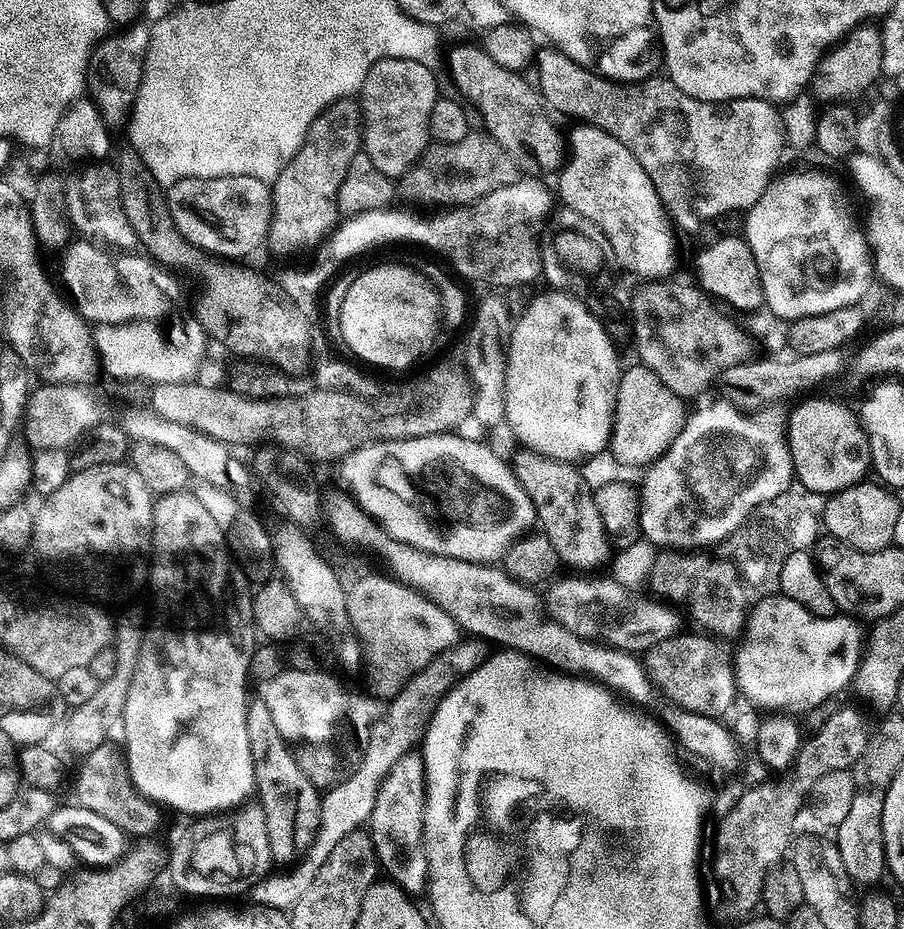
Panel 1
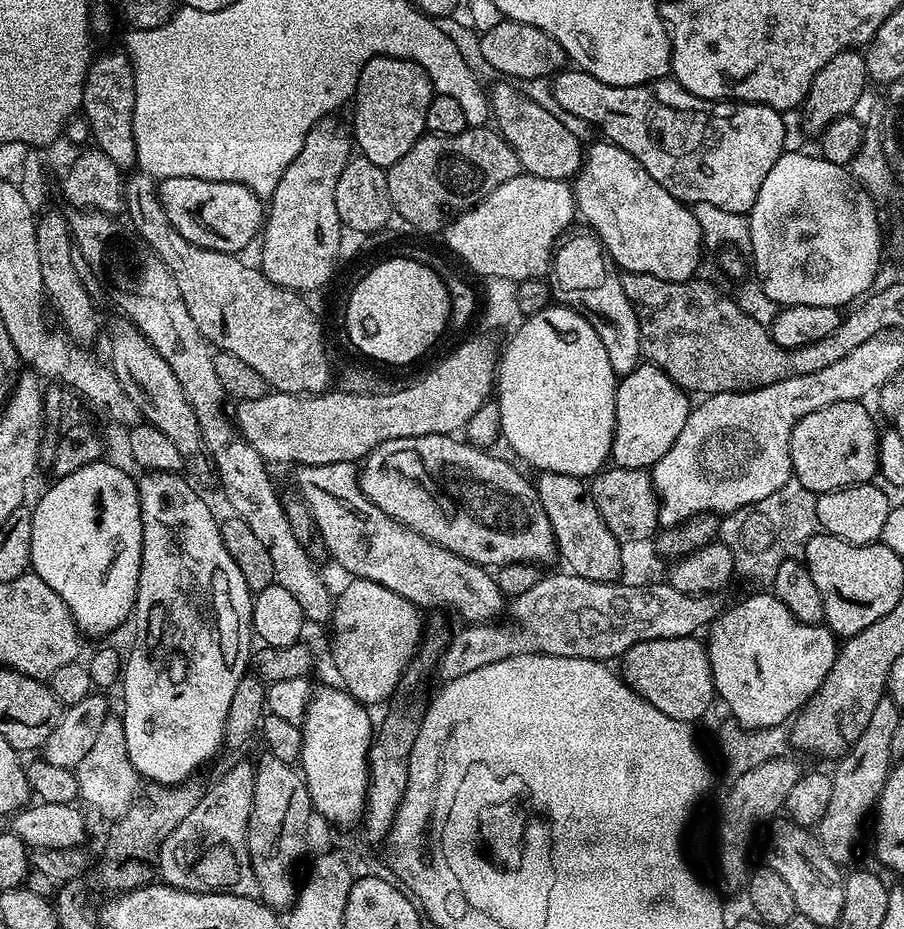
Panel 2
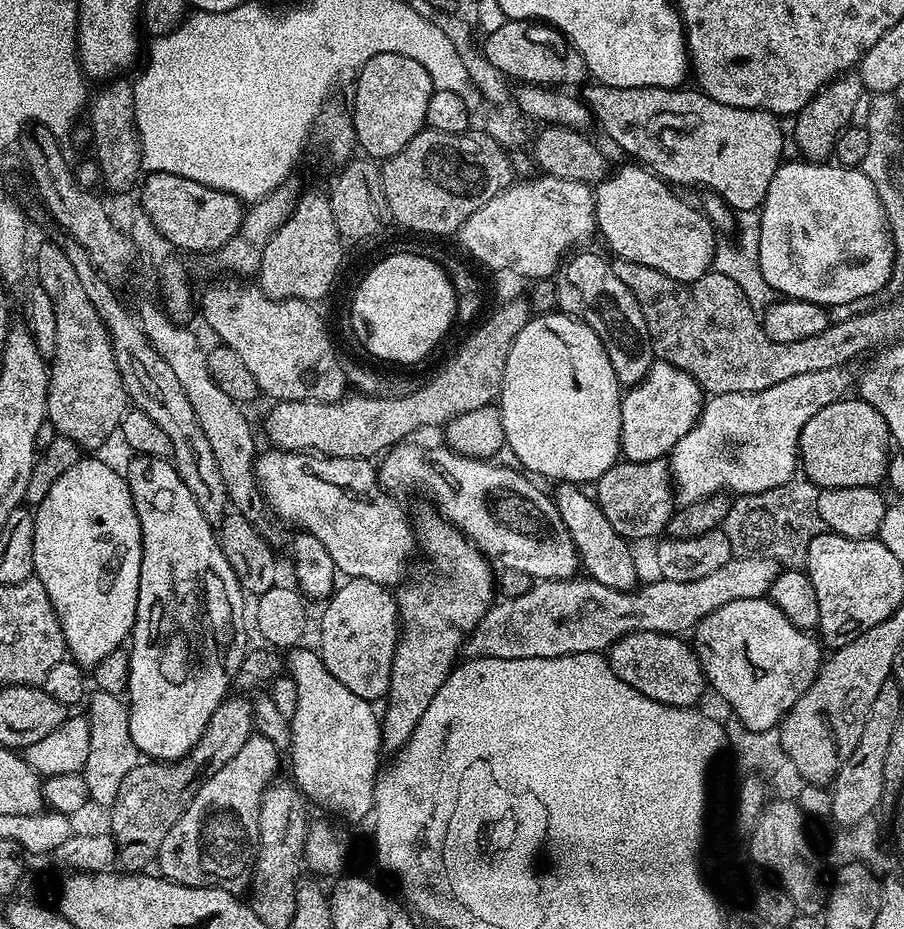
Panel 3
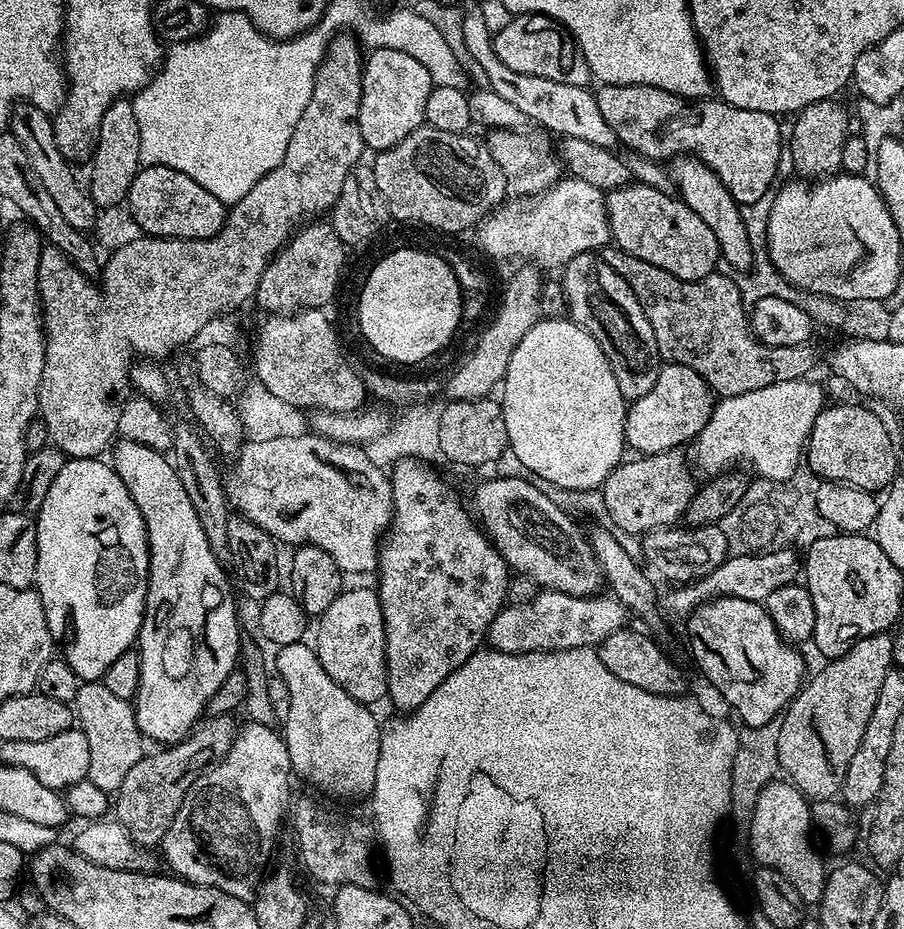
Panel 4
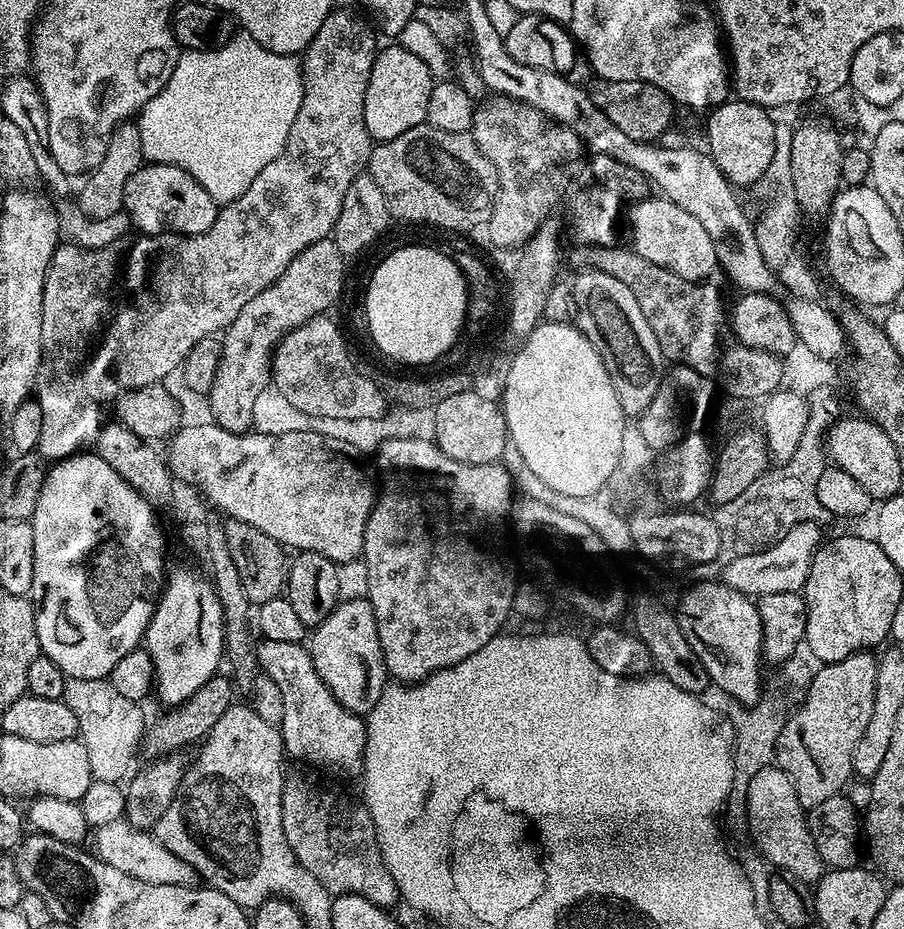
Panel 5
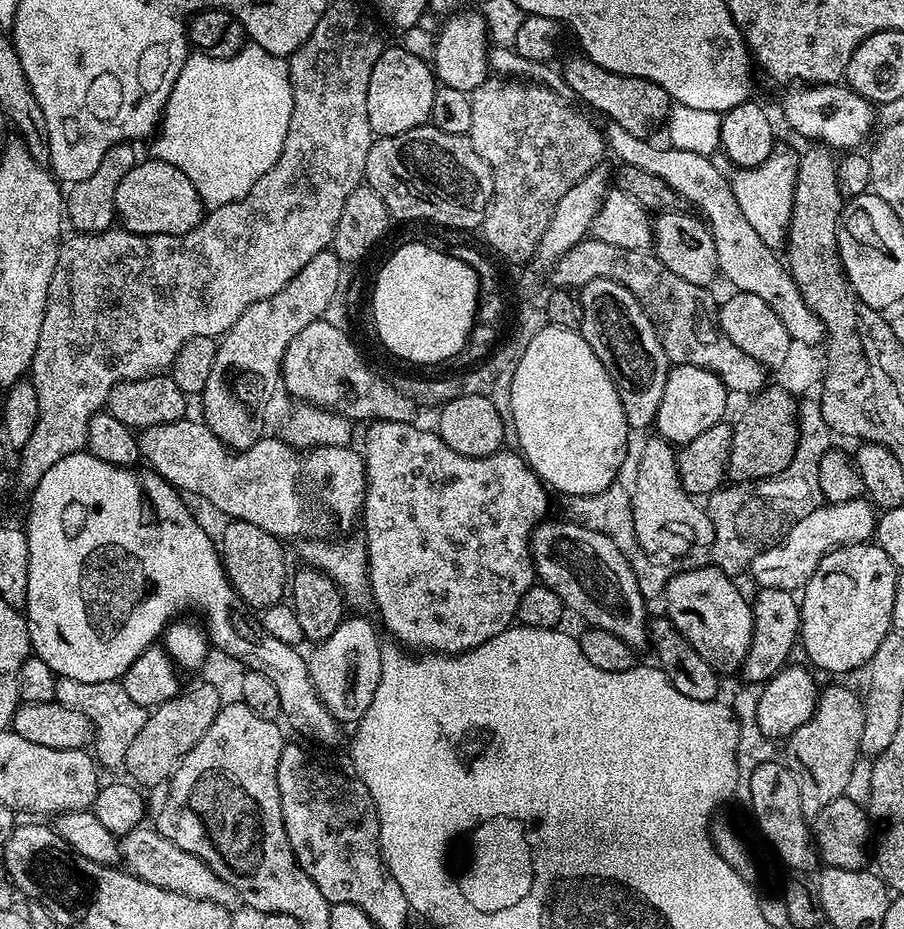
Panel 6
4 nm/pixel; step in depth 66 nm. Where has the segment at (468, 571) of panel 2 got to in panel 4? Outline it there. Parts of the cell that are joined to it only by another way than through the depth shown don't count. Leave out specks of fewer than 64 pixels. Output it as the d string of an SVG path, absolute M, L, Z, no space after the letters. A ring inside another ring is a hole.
M317 434L273 438L267 439L266 442L247 441L240 451L236 453L234 463L236 465L233 466L232 473L227 473L226 476L226 489L231 507L239 515L245 516L247 520L254 522L258 526L262 526L262 530L266 530L272 535L272 539L281 545L292 544L291 546L303 546L313 544L322 550L326 550L326 554L330 554L330 558L334 558L334 562L340 568L341 573L375 573L377 571L382 537L388 531L388 525L392 523L392 482L389 473L385 469L379 468L370 462L363 447L354 444L340 444L338 441L328 440L326 437Z

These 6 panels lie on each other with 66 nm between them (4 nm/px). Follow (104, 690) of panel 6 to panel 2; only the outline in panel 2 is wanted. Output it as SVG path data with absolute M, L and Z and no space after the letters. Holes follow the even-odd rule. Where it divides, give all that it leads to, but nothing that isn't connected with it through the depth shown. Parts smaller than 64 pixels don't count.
M110 714L104 719L102 726L98 726L98 738L94 738L86 758L78 762L74 771L80 791L79 799L85 800L98 815L105 816L108 822L119 820L126 814L126 810L130 810L138 795L138 788L136 789L138 773L130 762L130 754L126 750L124 721L119 715Z

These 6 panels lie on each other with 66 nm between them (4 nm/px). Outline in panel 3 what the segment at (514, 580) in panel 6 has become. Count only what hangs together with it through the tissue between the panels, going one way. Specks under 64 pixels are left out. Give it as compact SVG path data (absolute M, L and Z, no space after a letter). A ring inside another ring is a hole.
M429 510L414 516L414 531L419 555L428 559L429 572L428 576L405 579L394 592L396 609L400 615L400 637L394 650L394 662L390 666L390 686L383 701L385 704L384 712L382 708L380 730L383 747L387 751L389 748L392 754L399 753L408 743L410 734L414 734L414 726L422 722L422 714L426 714L430 698L434 698L434 694L442 690L442 682L446 682L446 678L461 659L464 643L472 635L474 626L478 626L478 622L482 622L482 618L492 609L498 592L493 565L439 512Z

